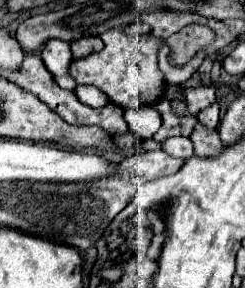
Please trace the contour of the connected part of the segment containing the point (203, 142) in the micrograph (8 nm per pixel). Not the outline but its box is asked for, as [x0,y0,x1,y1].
[191,123,223,155]

